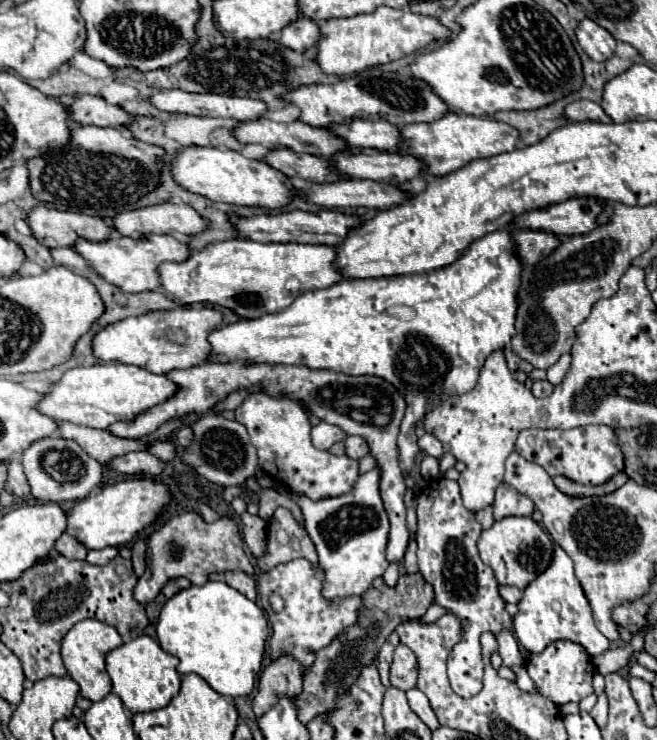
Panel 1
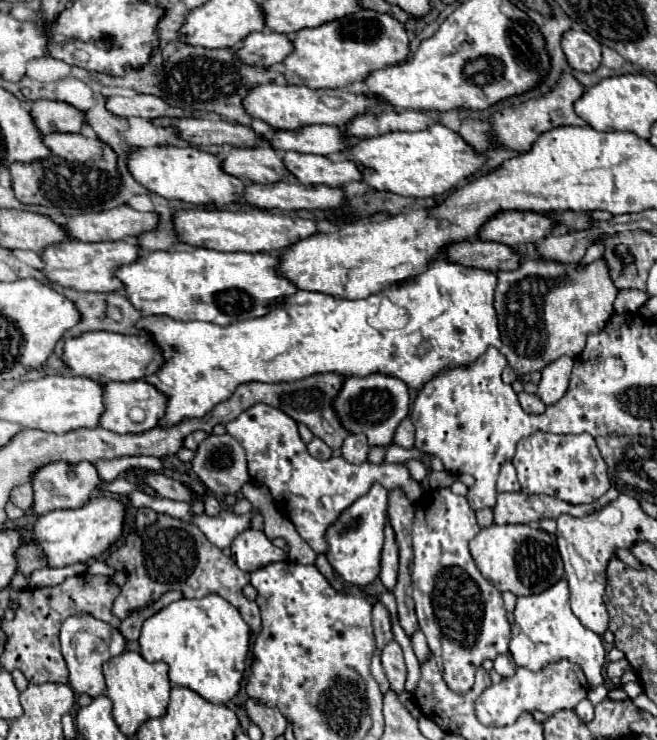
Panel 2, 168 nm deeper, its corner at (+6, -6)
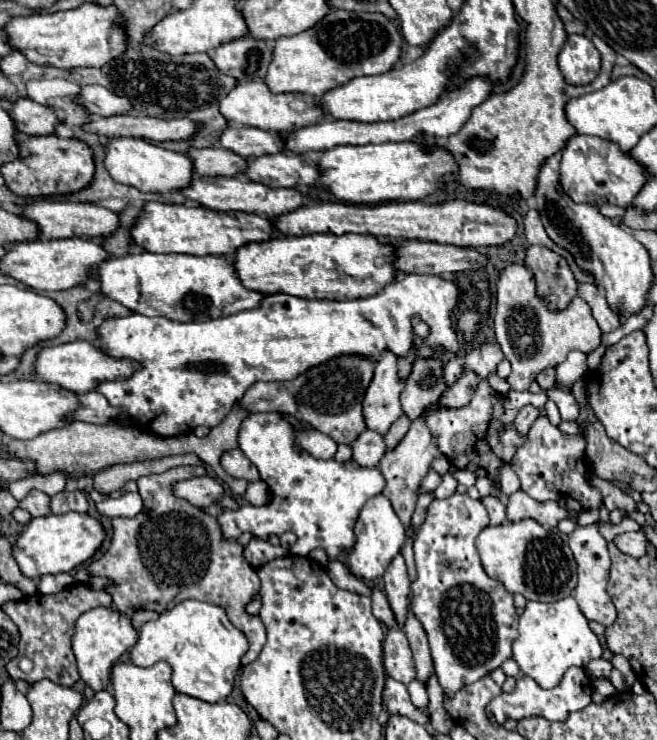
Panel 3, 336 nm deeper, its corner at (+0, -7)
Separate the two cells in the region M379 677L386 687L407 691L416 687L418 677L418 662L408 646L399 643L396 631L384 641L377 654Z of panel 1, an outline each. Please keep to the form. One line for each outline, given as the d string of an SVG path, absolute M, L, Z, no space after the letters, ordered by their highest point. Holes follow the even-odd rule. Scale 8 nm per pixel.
M396 631L390 634L389 638L384 641L384 645L380 647L380 650L377 654L377 659L379 663L377 664L379 670L379 677L381 679L381 683L386 687L390 687L390 679L389 679L389 668L390 663L392 662L393 653L395 648L397 648L399 644L399 637Z
M399 643L393 653L389 668L389 679L392 687L407 691L416 687L418 662L408 646Z

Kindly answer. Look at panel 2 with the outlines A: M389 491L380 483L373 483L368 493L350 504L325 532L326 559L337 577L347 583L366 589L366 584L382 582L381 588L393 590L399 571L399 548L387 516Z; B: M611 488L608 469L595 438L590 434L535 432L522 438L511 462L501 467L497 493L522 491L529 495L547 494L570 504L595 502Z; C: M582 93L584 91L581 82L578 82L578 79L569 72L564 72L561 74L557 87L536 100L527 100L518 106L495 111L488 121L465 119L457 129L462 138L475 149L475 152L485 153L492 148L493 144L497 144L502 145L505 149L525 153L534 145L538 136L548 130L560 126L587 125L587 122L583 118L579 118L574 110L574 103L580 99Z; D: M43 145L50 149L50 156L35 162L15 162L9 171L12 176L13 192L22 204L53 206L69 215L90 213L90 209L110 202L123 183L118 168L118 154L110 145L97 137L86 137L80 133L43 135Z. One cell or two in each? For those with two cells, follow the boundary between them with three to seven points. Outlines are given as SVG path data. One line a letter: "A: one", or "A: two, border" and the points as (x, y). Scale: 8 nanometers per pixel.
A: two, border (387, 516), (383, 528), (384, 537), (380, 550), (378, 581)
B: two, border (510, 463), (514, 466), (516, 479), (521, 490)
C: one
D: one

